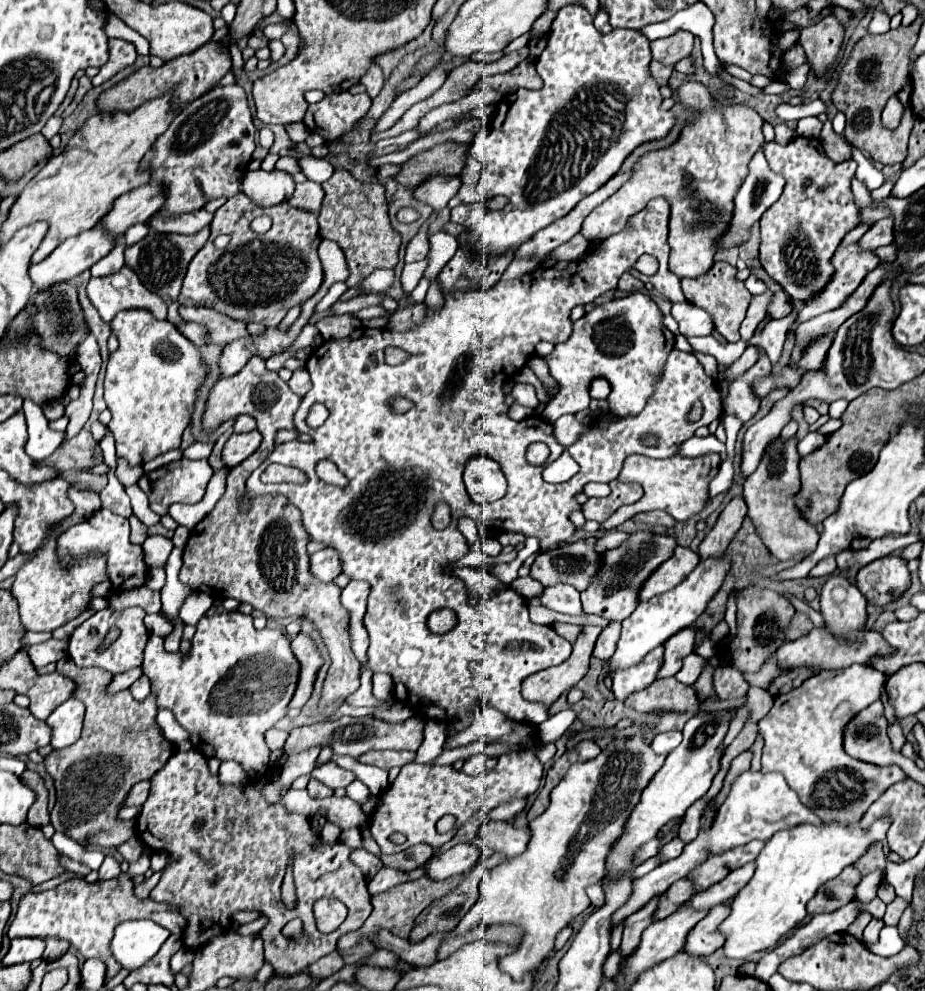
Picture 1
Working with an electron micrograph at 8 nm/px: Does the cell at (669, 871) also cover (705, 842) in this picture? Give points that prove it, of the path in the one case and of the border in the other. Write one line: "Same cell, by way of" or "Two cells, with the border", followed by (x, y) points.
Same cell, by way of (690, 857)

